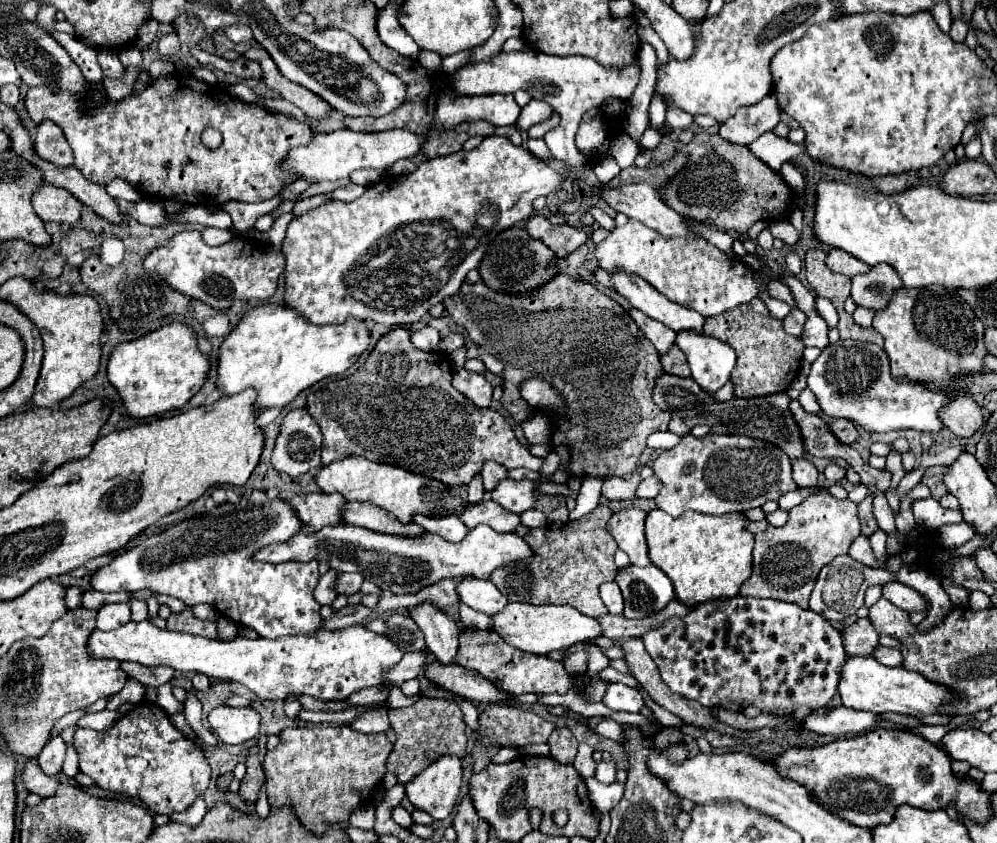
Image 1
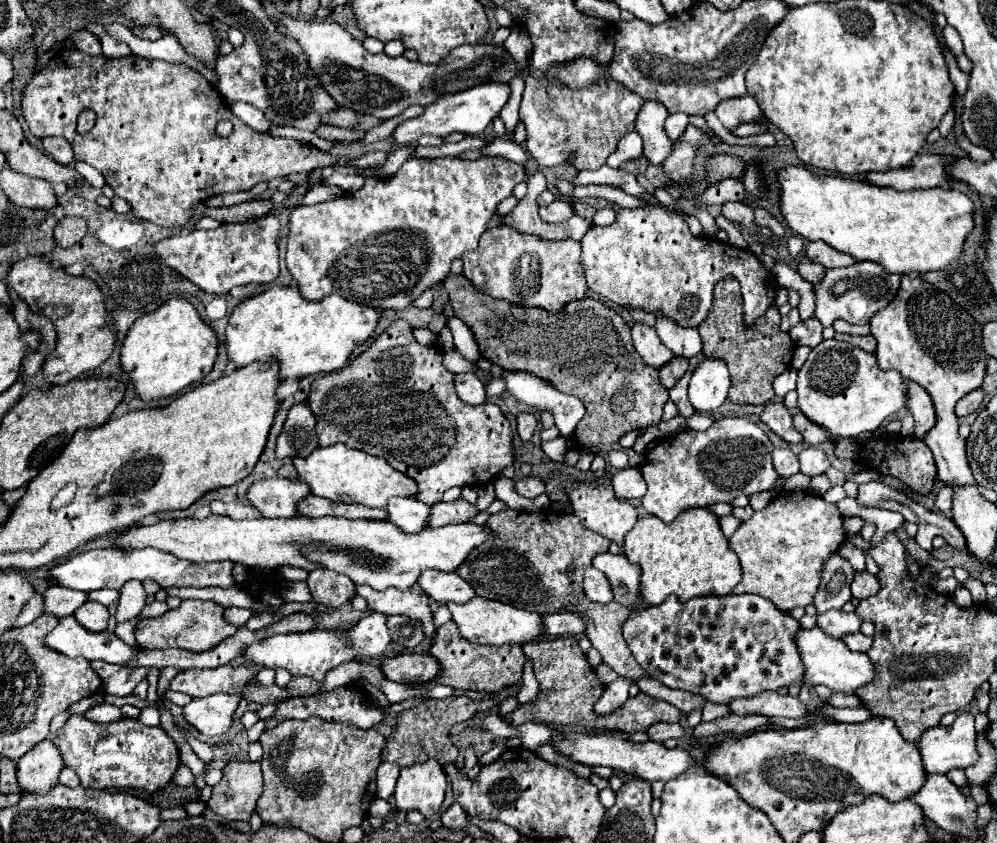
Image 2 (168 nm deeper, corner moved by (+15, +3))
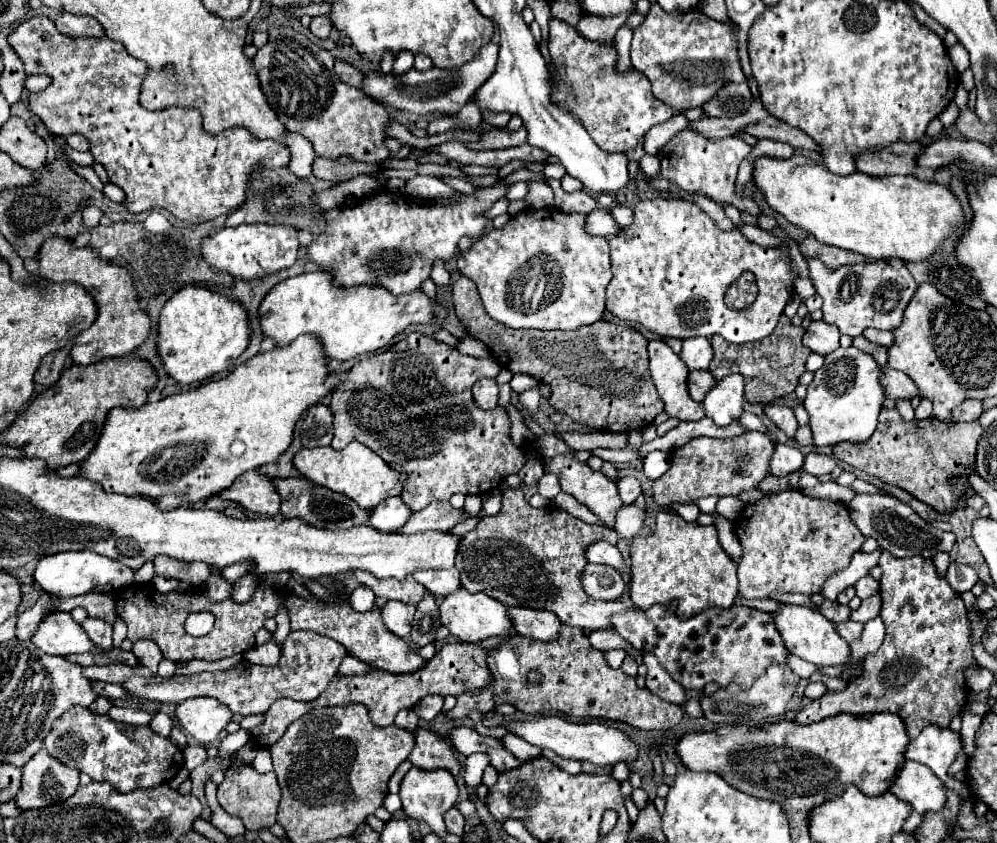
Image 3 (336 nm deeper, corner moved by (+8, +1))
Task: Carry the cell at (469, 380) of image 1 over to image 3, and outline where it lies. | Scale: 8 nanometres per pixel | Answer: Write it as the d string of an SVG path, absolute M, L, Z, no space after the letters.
M481 379L473 385L473 399L481 409L497 407L497 381L495 379Z

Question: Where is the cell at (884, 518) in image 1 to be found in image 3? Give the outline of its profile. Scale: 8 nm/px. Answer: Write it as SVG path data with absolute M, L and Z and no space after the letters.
M881 553L879 567L883 571L881 575L881 613L887 633L883 645L865 657L863 663L863 675L855 681L851 681L841 693L827 691L823 697L811 701L805 705L797 715L795 723L809 725L839 713L851 713L851 715L873 715L873 713L893 713L899 715L907 725L907 735L915 739L927 725L939 725L949 727L949 721L955 713L959 713L965 703L969 701L969 689L965 683L965 669L975 667L977 661L973 657L973 643L971 643L971 621L967 617L963 599L957 591L951 589L947 583L947 577L937 573L937 567L933 559L925 557L905 557L897 559L891 553Z

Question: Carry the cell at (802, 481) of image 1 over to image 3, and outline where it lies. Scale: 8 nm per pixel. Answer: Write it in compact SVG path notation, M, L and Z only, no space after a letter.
M775 445L775 453L771 457L771 475L791 475L803 469L805 457L797 447L791 445Z

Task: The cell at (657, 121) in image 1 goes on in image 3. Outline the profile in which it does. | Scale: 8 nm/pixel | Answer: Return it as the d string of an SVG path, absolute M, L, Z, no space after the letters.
M551 19L549 21L549 55L551 55L549 73L553 79L551 99L559 103L559 109L567 109L575 117L579 117L579 121L583 123L591 139L607 153L627 153L635 149L635 145L645 137L645 133L651 127L665 123L675 113L665 103L655 99L655 95L651 93L651 85L647 77L643 77L643 73L639 73L637 69L629 69L625 73L617 71L619 55L613 43L599 45L599 41L587 41L585 37L579 37L579 33L575 33L573 25L559 19Z

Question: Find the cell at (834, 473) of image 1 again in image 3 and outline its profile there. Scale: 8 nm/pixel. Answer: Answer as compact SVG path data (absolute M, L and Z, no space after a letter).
M809 453L805 457L805 465L803 465L803 471L819 477L819 475L825 475L825 473L831 473L835 469L835 459L829 457L829 455L819 455L819 453Z

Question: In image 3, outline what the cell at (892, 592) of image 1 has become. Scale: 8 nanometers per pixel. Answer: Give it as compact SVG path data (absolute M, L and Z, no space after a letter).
M871 575L861 577L853 587L855 587L859 599L867 599L867 597L873 597L879 593L879 581L875 581Z

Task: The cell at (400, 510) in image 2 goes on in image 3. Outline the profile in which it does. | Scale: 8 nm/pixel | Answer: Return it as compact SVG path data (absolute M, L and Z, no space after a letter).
M389 497L387 501L381 501L371 515L369 525L379 529L379 531L399 531L405 523L407 517L411 517L411 509L405 505L401 497Z

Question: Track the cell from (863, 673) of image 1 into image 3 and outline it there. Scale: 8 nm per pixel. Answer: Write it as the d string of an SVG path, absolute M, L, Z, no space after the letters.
M783 605L775 613L775 623L777 623L777 629L779 629L789 653L801 657L803 661L817 665L817 669L837 667L837 665L845 667L853 659L849 643L843 641L843 637L839 637L839 633L835 631L835 625L831 621L827 621L819 611L811 611L809 607L799 607L799 605Z

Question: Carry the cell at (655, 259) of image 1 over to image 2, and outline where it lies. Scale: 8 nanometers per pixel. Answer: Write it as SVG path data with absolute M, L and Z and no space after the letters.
M648 203L644 207L634 207L634 209L620 209L612 225L592 227L582 239L582 263L590 291L602 295L608 301L614 301L624 309L644 309L646 313L654 315L658 313L682 327L698 327L708 317L714 299L712 295L714 285L728 275L734 275L742 285L746 329L756 325L758 317L762 317L766 309L774 303L778 291L774 273L768 271L754 253L710 237L692 235L688 223L680 215L666 211L656 203Z

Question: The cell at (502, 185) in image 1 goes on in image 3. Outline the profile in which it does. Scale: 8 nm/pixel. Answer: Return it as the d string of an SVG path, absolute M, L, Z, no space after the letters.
M497 179L489 187L477 187L473 193L455 193L449 201L433 205L407 203L407 199L389 191L367 195L357 203L323 213L325 231L307 245L307 259L317 263L321 271L331 273L335 287L379 285L395 293L395 297L413 293L429 279L437 259L447 263L455 257L461 237L481 237L485 233L485 211L505 197L509 187L507 179Z

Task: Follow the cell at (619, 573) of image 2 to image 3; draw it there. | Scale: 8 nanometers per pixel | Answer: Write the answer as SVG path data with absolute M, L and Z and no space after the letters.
M607 541L593 543L591 549L587 549L585 555L591 563L603 563L603 565L615 567L617 571L625 571L625 559L623 559L621 551L615 545L607 543Z

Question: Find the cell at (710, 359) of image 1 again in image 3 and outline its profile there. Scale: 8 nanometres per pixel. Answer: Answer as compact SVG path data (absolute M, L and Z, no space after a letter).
M727 375L723 381L715 381L703 399L705 417L715 425L729 425L743 413L743 401L743 377Z

